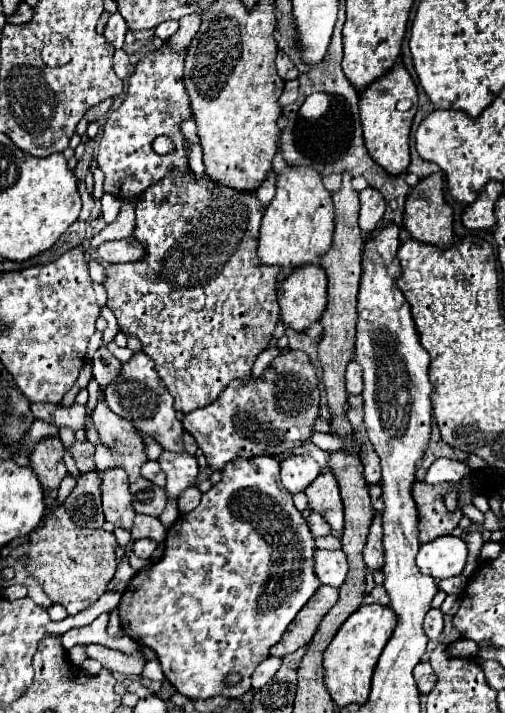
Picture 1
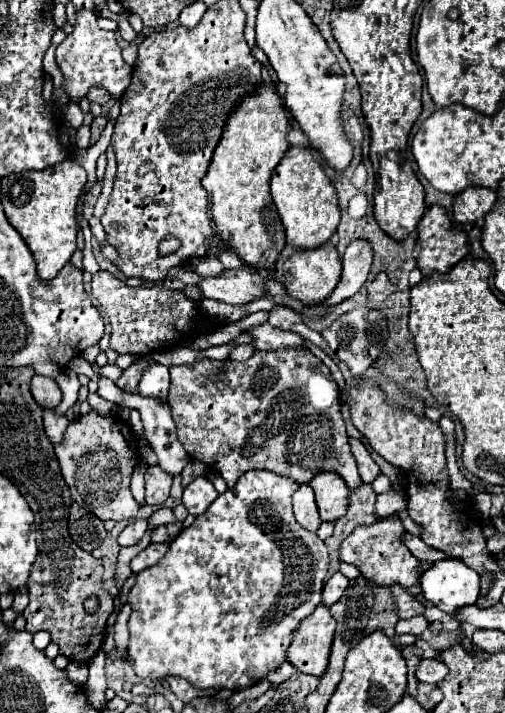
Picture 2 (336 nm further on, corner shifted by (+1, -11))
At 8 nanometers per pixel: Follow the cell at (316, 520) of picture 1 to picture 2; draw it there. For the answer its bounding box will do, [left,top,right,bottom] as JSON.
[339,515,421,589]

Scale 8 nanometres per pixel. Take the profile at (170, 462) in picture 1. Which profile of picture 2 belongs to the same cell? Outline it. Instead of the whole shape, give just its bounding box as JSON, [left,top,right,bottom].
[92,363,189,475]

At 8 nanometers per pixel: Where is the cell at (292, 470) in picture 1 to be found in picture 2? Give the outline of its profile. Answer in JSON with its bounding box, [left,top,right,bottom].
[293,483,321,531]

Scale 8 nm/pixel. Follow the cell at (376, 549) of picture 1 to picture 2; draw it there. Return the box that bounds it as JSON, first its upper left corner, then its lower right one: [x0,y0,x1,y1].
[391,583,423,619]

